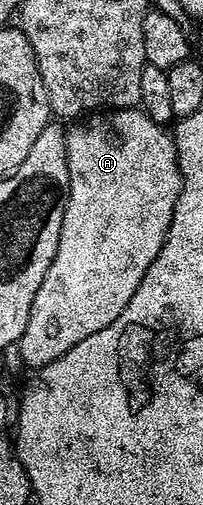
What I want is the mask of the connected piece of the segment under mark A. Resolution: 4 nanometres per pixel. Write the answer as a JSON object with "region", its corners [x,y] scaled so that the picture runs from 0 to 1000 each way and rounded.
{"region":[[[685,212],[493,218],[330,255],[325,313],[345,337],[345,384],[325,424],[305,424],[305,455],[286,495],[167,598],[128,653],[89,675],[123,731],[172,733],[305,709],[404,669],[522,653],[660,590],[680,558],[739,535],[739,519],[778,511],[798,479],[857,432],[857,408],[887,382],[887,331],[867,311],[867,279],[803,251],[764,246]]]}

